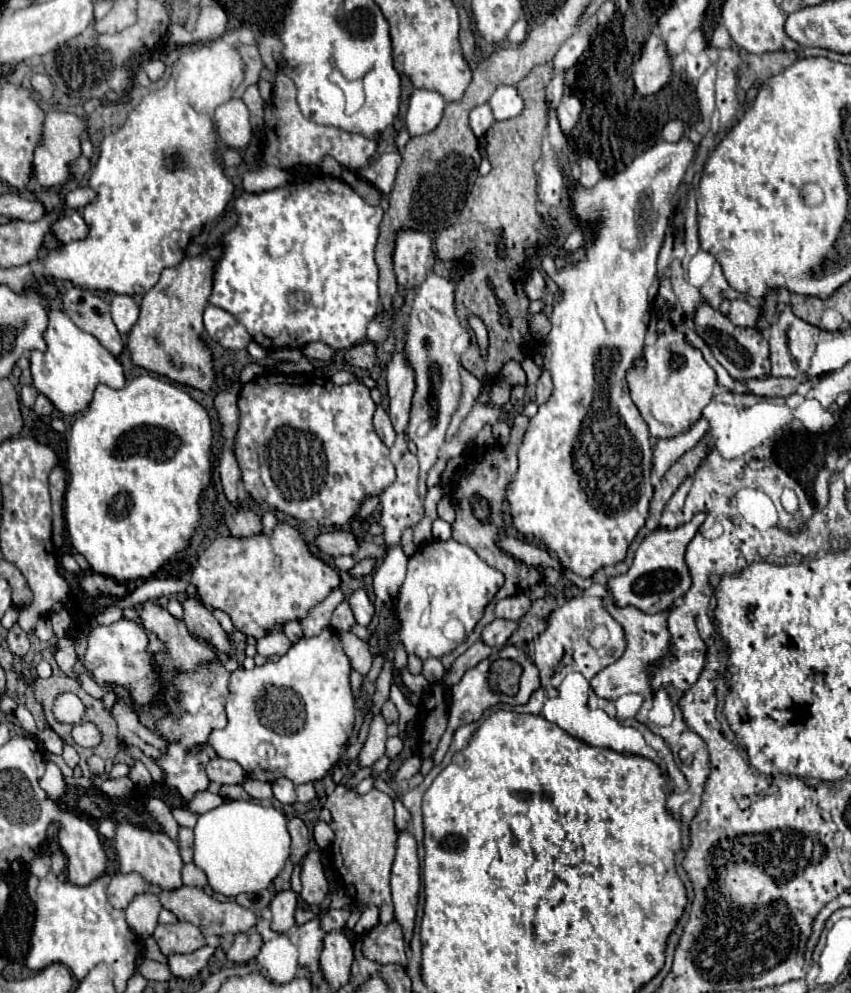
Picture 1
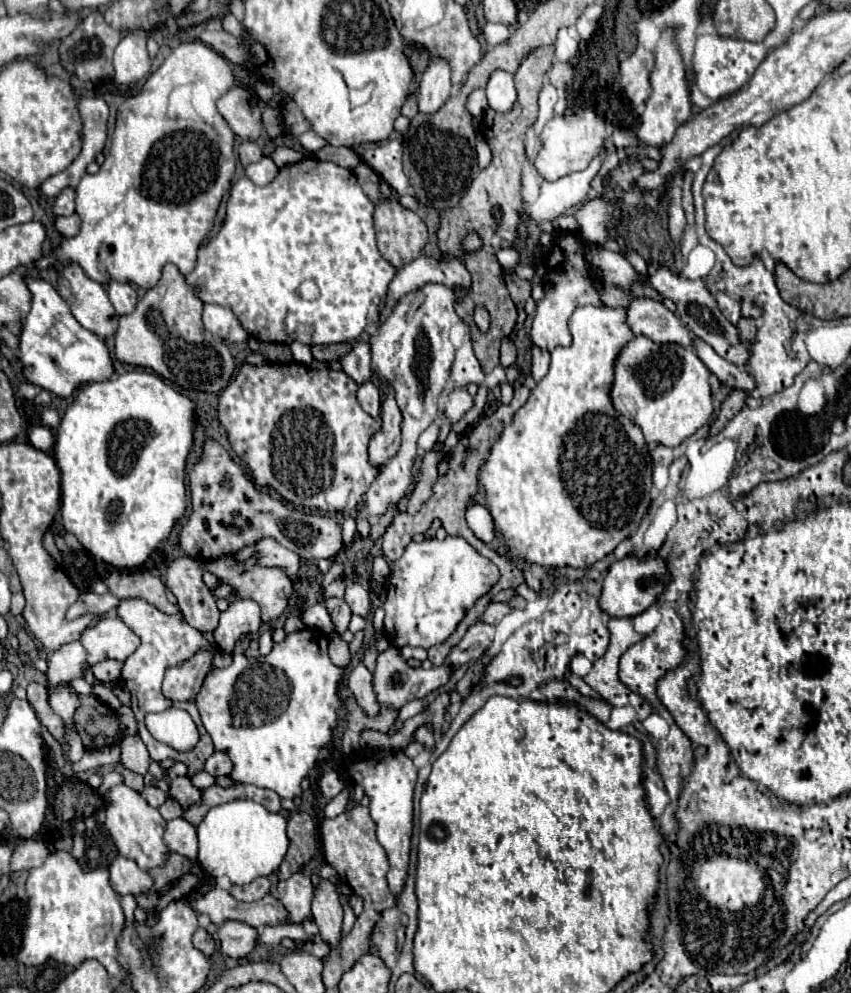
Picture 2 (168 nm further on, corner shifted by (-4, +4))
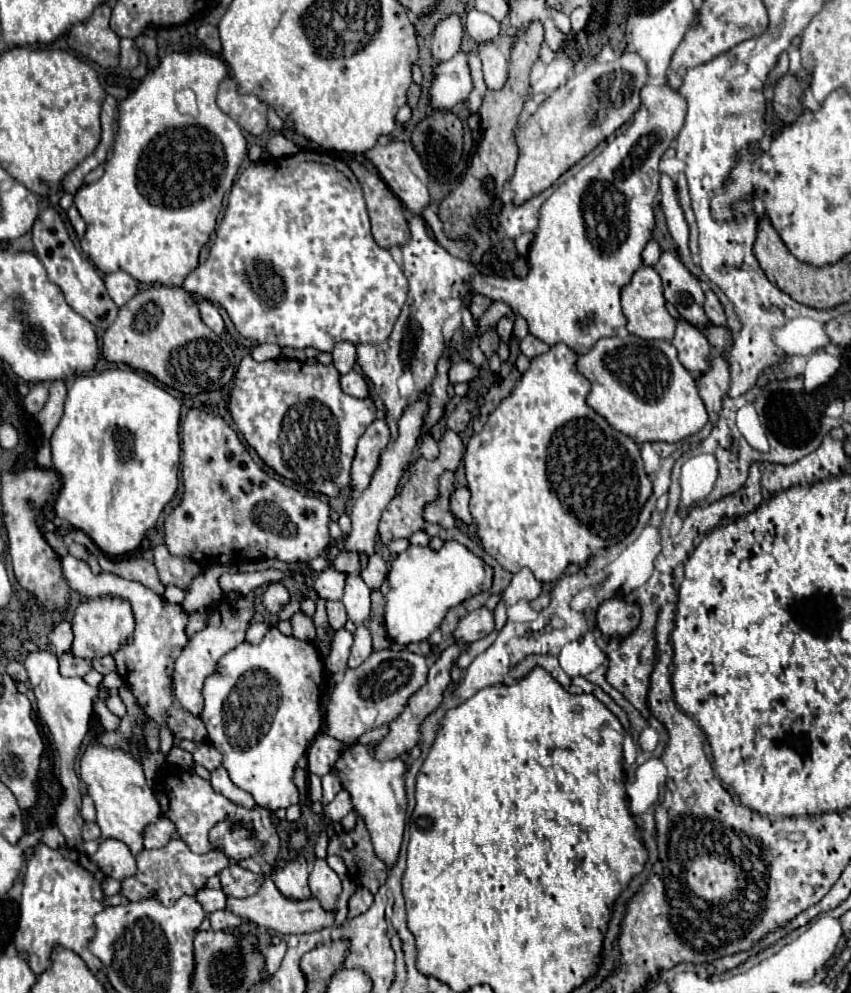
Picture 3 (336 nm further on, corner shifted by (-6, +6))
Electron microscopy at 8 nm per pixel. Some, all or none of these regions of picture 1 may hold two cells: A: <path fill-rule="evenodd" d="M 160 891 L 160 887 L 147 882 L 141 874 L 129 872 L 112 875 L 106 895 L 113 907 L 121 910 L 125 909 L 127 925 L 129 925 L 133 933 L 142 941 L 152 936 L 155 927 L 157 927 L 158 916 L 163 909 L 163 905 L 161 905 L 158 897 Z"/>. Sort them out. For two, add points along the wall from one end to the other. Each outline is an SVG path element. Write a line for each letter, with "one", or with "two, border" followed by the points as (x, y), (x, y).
A: two, border (157, 895), (150, 892), (140, 893), (125, 909)

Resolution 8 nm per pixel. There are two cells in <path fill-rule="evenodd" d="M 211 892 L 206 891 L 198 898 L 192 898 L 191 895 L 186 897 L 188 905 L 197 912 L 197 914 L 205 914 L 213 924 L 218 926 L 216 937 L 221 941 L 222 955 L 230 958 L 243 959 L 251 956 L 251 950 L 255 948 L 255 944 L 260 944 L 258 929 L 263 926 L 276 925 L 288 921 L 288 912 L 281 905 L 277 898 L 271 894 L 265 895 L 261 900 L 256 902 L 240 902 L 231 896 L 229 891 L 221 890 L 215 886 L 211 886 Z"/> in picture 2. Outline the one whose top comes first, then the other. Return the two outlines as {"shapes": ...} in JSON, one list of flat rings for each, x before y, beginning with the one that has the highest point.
{"shapes":[[[211,886,211,889,211,892,206,894,205,891,198,898,188,895,186,901,198,915,205,914,216,926,228,921,238,921,259,929,288,921,288,912,271,894,256,902,240,902,229,891,215,886]],[[228,921,218,926,216,937,221,941,222,955,243,959,251,956,255,944,260,944,258,929,245,922]]]}

